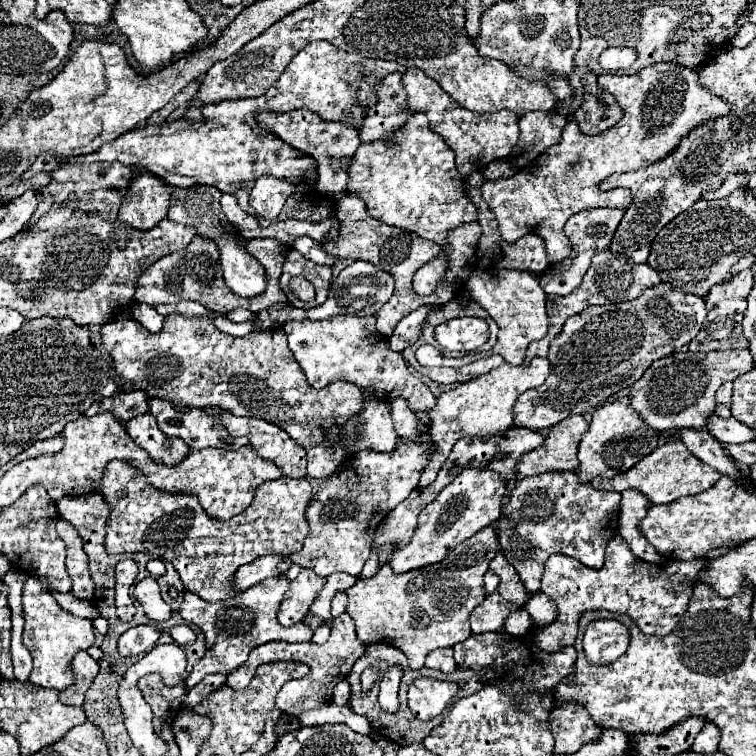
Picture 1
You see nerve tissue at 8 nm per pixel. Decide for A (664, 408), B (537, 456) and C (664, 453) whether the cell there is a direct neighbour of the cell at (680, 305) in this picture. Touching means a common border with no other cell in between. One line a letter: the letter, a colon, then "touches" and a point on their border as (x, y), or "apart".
A: touches (651, 364)
B: touches (565, 418)
C: apart

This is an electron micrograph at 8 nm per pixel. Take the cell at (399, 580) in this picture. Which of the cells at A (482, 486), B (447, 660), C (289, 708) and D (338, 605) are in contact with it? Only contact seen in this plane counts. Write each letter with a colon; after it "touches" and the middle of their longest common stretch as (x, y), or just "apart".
A: touches (440, 560)
B: touches (434, 650)
C: touches (354, 629)
D: touches (347, 600)

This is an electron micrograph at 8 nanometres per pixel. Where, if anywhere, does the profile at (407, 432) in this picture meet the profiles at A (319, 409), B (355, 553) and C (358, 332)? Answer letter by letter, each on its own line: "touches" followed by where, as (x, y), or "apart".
A: apart
B: touches (410, 440)
C: touches (404, 401)

